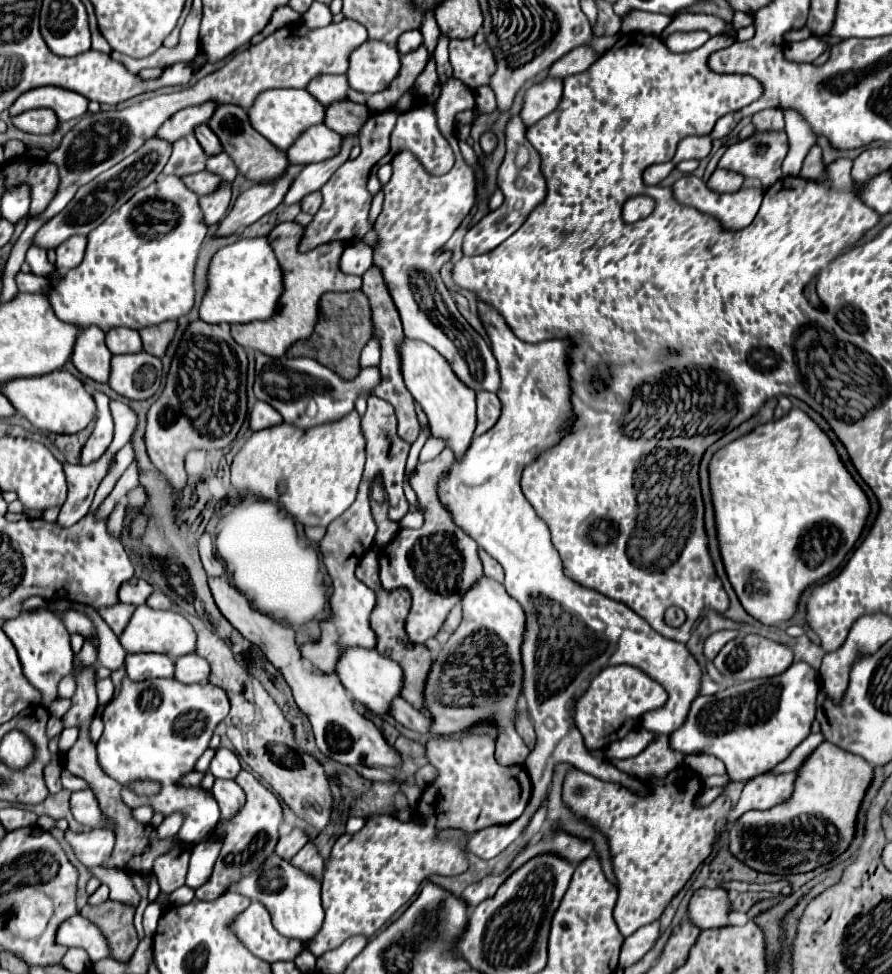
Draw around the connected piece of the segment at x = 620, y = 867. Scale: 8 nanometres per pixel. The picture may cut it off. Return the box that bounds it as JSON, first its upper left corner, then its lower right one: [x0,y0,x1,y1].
[563,766,797,936]

